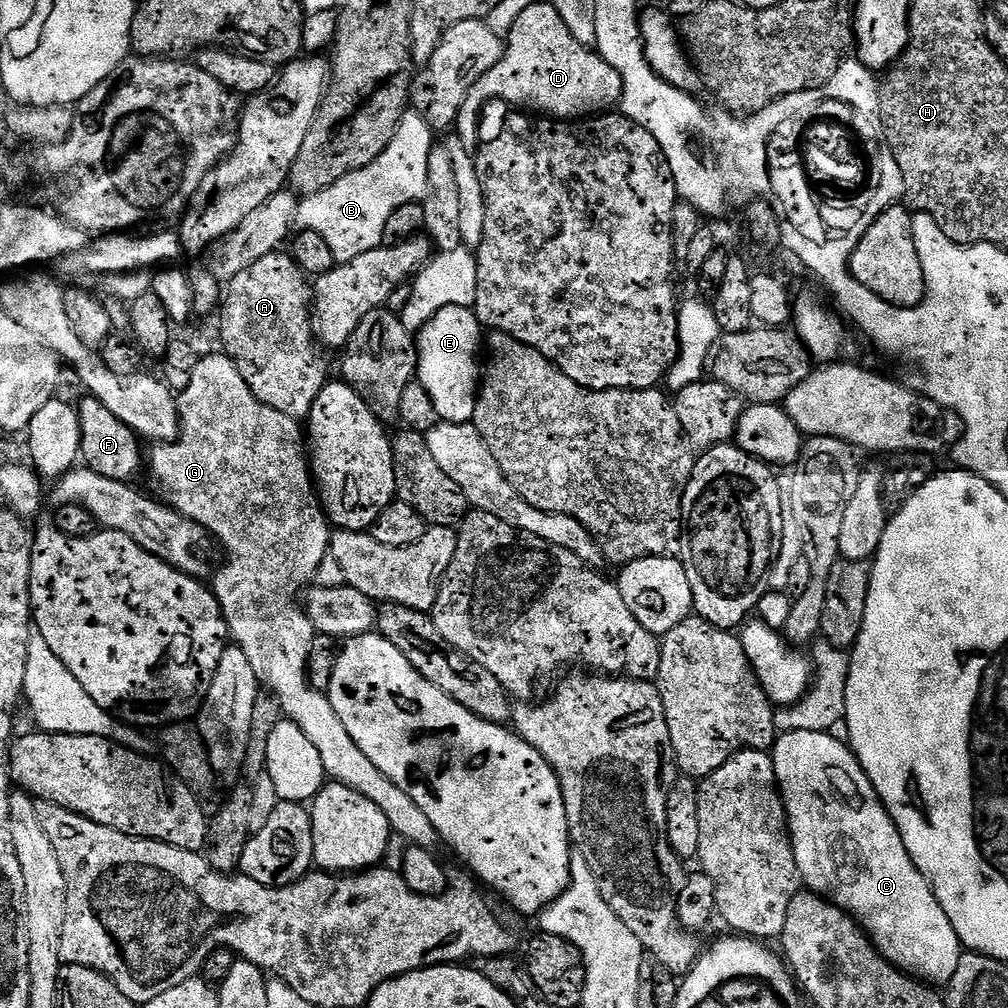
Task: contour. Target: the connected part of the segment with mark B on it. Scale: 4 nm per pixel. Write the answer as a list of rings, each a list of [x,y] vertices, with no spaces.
[[[405,111],[396,126],[390,146],[386,146],[384,153],[374,162],[370,162],[370,166],[346,174],[346,178],[334,182],[334,186],[313,196],[305,196],[297,203],[295,227],[300,230],[309,228],[322,234],[337,263],[352,261],[358,258],[358,254],[381,247],[386,221],[394,214],[394,210],[398,210],[399,206],[419,203],[423,199],[424,184],[410,183],[413,182],[415,174],[416,177],[418,174],[421,181],[427,177],[428,155],[434,147],[432,136],[434,130],[418,113]]]

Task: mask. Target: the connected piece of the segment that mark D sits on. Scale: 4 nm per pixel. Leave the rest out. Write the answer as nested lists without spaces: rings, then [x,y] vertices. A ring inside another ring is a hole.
[[[533,2],[512,22],[500,61],[472,84],[466,102],[462,102],[462,110],[458,110],[454,132],[465,150],[475,153],[482,143],[480,111],[491,100],[505,100],[532,114],[575,122],[615,109],[612,107],[621,103],[623,94],[618,70],[607,64],[599,52],[582,45],[570,34],[551,2]]]

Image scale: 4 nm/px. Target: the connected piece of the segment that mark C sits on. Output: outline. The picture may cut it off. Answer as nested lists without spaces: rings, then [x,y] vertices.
[[[785,732],[777,735],[770,749],[803,887],[847,912],[889,964],[929,986],[946,986],[954,978],[962,955],[958,934],[954,934],[954,926],[950,926],[950,918],[946,918],[946,910],[942,910],[926,878],[914,866],[898,826],[884,809],[851,747],[834,737],[832,732]]]

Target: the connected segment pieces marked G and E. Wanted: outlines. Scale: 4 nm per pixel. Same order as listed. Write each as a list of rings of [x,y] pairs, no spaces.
[[[220,350],[213,356],[201,355],[198,366],[194,366],[194,375],[190,377],[190,386],[179,393],[178,407],[179,438],[167,444],[156,444],[146,464],[152,467],[152,476],[160,483],[159,495],[163,503],[202,525],[228,555],[228,561],[215,569],[210,587],[220,603],[231,643],[246,654],[257,681],[263,687],[265,684],[268,687],[265,689],[276,697],[281,713],[293,720],[306,738],[310,738],[322,758],[325,777],[370,798],[370,802],[386,814],[386,822],[393,832],[408,840],[409,845],[435,849],[438,837],[430,818],[414,806],[410,794],[390,782],[390,778],[386,778],[386,774],[382,774],[382,770],[354,746],[354,738],[350,738],[346,726],[342,726],[342,718],[334,714],[334,706],[327,695],[314,690],[308,681],[310,646],[318,633],[310,622],[305,605],[296,601],[296,595],[300,588],[302,592],[315,581],[322,558],[330,555],[330,521],[314,487],[306,432],[301,421],[274,410],[274,406],[258,402],[250,386],[246,386],[246,378],[238,374],[238,366],[234,366],[232,359]]]
[[[446,306],[420,328],[415,341],[415,379],[426,386],[426,394],[434,398],[434,410],[438,410],[441,421],[445,424],[469,423],[482,383],[482,364],[476,361],[480,352],[482,356],[482,325],[475,311],[462,306]]]

